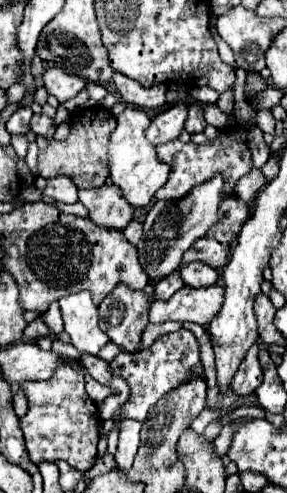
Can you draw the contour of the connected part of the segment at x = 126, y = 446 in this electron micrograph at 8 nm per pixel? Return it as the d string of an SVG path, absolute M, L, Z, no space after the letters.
M124 419L120 426L120 440L118 450L114 454L116 466L126 472L132 466L132 460L136 456L136 450L140 446L140 431L142 423L132 419Z

